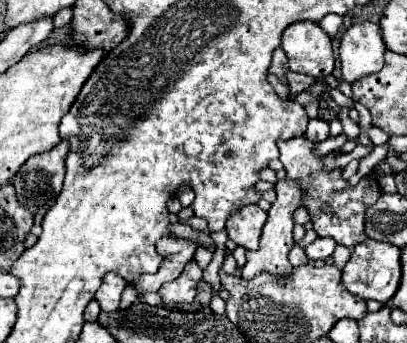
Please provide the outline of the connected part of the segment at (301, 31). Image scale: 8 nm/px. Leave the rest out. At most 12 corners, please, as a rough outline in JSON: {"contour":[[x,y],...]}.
{"contour":[[295,22],[281,48],[289,70],[325,80],[331,38],[315,22]]}

